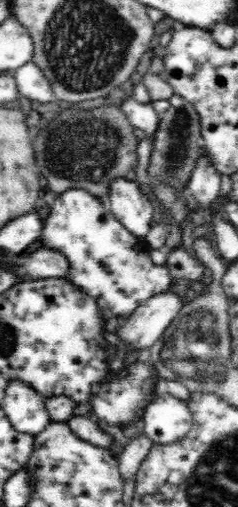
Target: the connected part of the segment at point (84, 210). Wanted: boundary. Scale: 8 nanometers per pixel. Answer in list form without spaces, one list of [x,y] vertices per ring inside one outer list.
[[[68,189],[65,193],[57,195],[52,205],[52,213],[48,215],[43,225],[38,246],[56,250],[70,261],[71,268],[70,273],[66,274],[66,281],[72,282],[76,288],[96,301],[104,321],[114,316],[118,316],[119,319],[130,318],[130,315],[150,300],[150,297],[170,290],[174,280],[166,265],[152,263],[151,249],[146,241],[133,237],[122,222],[119,222],[97,197],[85,189]]]

